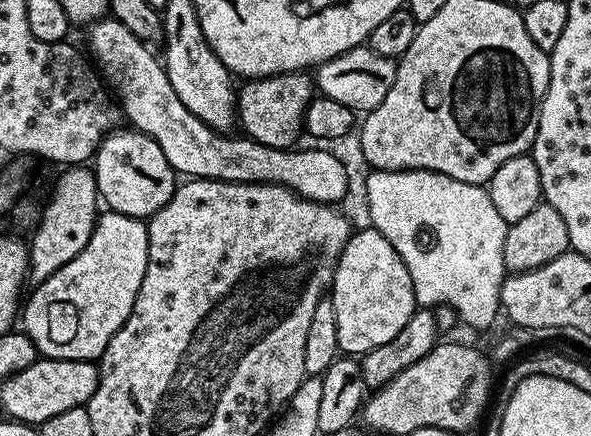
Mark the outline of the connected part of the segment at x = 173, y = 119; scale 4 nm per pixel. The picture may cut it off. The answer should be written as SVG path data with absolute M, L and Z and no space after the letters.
M100 18L86 29L87 44L91 47L94 67L105 81L108 89L113 93L122 115L132 129L144 132L157 146L161 146L161 154L169 162L176 174L183 178L198 178L201 180L227 180L231 184L280 184L304 196L306 200L313 200L318 204L338 205L347 192L345 166L334 157L332 151L307 149L304 152L291 148L274 148L265 146L261 142L248 138L246 135L224 134L216 132L214 128L205 126L197 114L185 110L181 98L173 86L169 86L167 71L163 69L160 57L150 52L148 45L132 34L121 22L114 18Z

